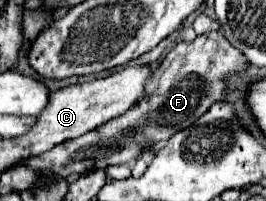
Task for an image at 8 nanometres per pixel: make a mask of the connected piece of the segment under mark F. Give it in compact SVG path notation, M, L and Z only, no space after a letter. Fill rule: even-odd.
M208 32L196 36L192 42L178 42L154 74L148 78L144 96L122 116L116 116L100 128L58 144L46 154L32 158L28 166L32 170L50 170L64 178L74 174L86 174L96 168L108 168L112 164L126 164L140 158L146 148L156 148L172 134L190 128L214 102L220 102L226 94L226 78L248 66L246 58L226 42L222 32Z

